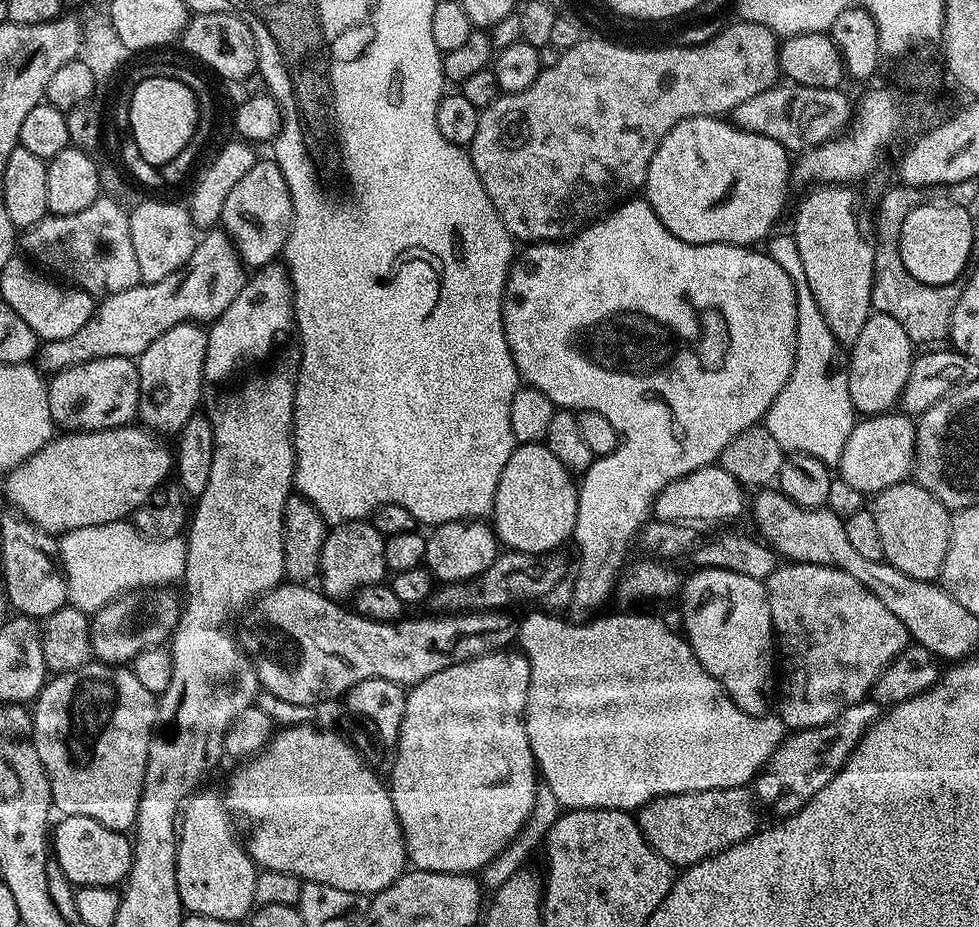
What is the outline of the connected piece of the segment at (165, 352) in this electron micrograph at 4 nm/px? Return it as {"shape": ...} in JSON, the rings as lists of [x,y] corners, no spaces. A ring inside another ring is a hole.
{"shape":[[[189,322],[174,326],[166,330],[166,334],[154,338],[154,342],[150,342],[150,346],[146,346],[146,350],[138,357],[138,416],[149,429],[162,434],[176,434],[191,416],[197,415],[204,394],[204,359],[207,345],[207,331],[199,323]]]}

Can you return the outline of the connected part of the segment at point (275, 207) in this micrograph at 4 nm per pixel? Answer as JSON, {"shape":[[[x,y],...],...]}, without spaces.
{"shape":[[[257,159],[256,164],[234,182],[234,190],[226,197],[226,206],[222,206],[220,224],[249,269],[259,270],[283,253],[292,229],[292,199],[275,159]]]}

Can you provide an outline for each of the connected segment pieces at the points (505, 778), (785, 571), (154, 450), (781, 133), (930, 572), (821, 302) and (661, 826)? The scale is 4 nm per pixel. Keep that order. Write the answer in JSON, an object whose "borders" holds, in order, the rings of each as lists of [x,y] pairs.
{"borders":[[[[493,650],[485,656],[479,656],[454,666],[446,666],[446,670],[438,670],[438,674],[430,674],[430,678],[411,685],[407,689],[406,714],[402,718],[400,736],[394,745],[396,761],[392,764],[390,791],[394,810],[398,814],[398,822],[402,826],[404,845],[413,869],[421,872],[479,873],[479,868],[486,867],[495,856],[504,856],[508,851],[508,845],[513,843],[516,835],[524,829],[524,824],[530,818],[532,807],[536,802],[536,789],[538,787],[536,759],[532,756],[532,751],[528,745],[528,735],[524,729],[524,707],[529,690],[530,662],[527,656],[519,650]]],[[[784,562],[768,576],[766,587],[772,627],[778,637],[778,664],[782,669],[778,676],[778,715],[785,729],[822,726],[842,710],[860,703],[871,693],[888,664],[909,647],[908,627],[898,622],[898,618],[894,618],[862,582],[850,578],[850,574],[842,570],[821,564]]],[[[125,426],[123,428],[107,428],[106,430],[98,430],[97,432],[68,432],[67,434],[57,435],[46,446],[42,446],[42,450],[38,450],[26,462],[19,467],[12,469],[7,473],[8,480],[8,496],[12,499],[11,504],[21,515],[27,520],[32,520],[38,527],[44,529],[45,532],[53,534],[63,534],[65,532],[73,532],[79,528],[86,526],[102,526],[110,522],[118,522],[119,520],[128,520],[132,513],[137,512],[144,504],[149,503],[153,499],[152,496],[156,492],[156,487],[163,482],[167,476],[171,477],[174,472],[174,452],[171,447],[168,448],[163,444],[161,437],[155,431],[149,430],[147,427]]],[[[777,82],[771,88],[762,90],[762,94],[746,98],[746,102],[731,112],[730,120],[747,132],[774,138],[775,144],[779,144],[789,154],[803,154],[840,136],[849,127],[853,116],[853,101],[848,101],[847,94],[840,88]]],[[[915,482],[890,486],[875,493],[873,500],[876,501],[873,504],[871,501],[870,511],[874,514],[874,522],[878,522],[884,559],[902,570],[902,574],[910,574],[910,578],[935,581],[946,562],[946,550],[950,546],[950,509],[938,502],[930,490]]],[[[825,186],[816,188],[796,208],[796,221],[792,224],[790,235],[798,246],[798,258],[802,258],[802,274],[806,274],[806,286],[810,286],[810,294],[822,314],[826,318],[826,326],[834,334],[838,344],[850,346],[862,334],[862,326],[866,326],[872,315],[872,287],[874,286],[874,254],[873,241],[864,233],[860,225],[860,216],[856,213],[856,196],[848,186]]],[[[747,787],[719,788],[659,796],[639,809],[638,823],[650,847],[668,864],[683,870],[757,832],[760,816],[748,791]]]]}

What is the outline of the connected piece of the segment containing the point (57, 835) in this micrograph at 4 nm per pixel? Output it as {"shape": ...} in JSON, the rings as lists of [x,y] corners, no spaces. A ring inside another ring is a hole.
{"shape":[[[64,816],[61,821],[57,828],[55,825],[50,844],[62,873],[73,886],[110,888],[127,880],[132,865],[133,841],[125,833],[110,830],[102,826],[102,822],[94,822],[94,818],[85,816]]]}

